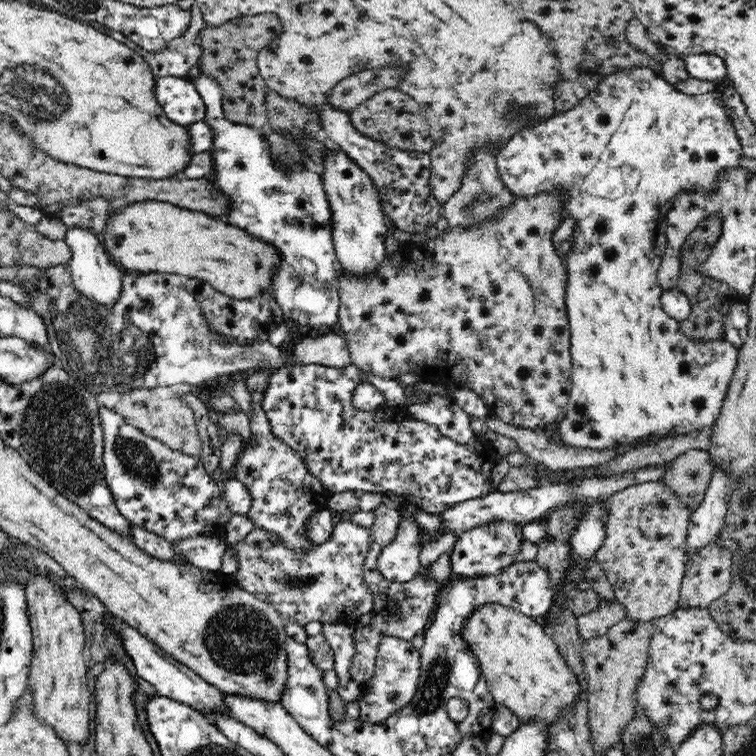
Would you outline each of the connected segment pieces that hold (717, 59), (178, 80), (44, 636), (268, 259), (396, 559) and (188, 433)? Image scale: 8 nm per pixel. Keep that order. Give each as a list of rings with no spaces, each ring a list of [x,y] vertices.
[[[687,54],[682,56],[690,77],[698,80],[721,82],[726,76],[726,63],[721,56],[712,54]]]
[[[156,77],[156,101],[172,122],[188,127],[204,120],[206,105],[196,85],[183,77]]]
[[[31,575],[27,578],[26,605],[32,642],[31,674],[28,687],[34,693],[36,717],[46,721],[56,729],[56,734],[66,741],[85,744],[90,732],[88,704],[92,700],[88,682],[88,667],[83,657],[85,632],[83,618],[66,598],[58,584],[46,575]]]
[[[134,202],[123,210],[107,214],[106,228],[99,236],[102,248],[124,271],[178,274],[206,282],[214,290],[236,300],[250,300],[264,290],[270,291],[276,266],[282,260],[276,246],[260,237],[222,219],[177,208],[167,202]]]
[[[406,497],[398,508],[400,522],[395,537],[382,548],[377,558],[377,569],[388,582],[410,582],[421,572],[419,556],[422,551],[423,530],[412,514],[421,512],[420,506]]]
[[[144,388],[128,390],[121,393],[121,397],[114,410],[123,416],[128,424],[139,428],[146,436],[163,442],[172,450],[199,458],[202,445],[195,418],[193,418],[194,410],[190,409],[182,400],[160,398],[156,390]]]

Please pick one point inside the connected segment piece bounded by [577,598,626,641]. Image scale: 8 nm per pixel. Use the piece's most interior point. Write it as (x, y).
(598, 621)

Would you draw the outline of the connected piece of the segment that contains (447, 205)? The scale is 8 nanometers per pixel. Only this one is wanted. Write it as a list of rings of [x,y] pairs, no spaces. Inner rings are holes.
[[[481,149],[472,154],[472,166],[468,168],[467,174],[464,174],[460,190],[452,194],[448,202],[444,202],[442,206],[448,225],[475,225],[484,218],[495,217],[504,206],[510,206],[511,202],[518,198],[518,196],[508,193],[508,190],[504,189],[501,184],[496,170],[496,154],[498,154],[498,150],[495,149]]]

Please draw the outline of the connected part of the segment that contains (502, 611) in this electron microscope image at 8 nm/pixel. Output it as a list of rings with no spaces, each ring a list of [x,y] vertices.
[[[500,604],[485,605],[476,610],[476,614],[464,624],[462,632],[464,641],[480,663],[482,676],[487,682],[493,701],[511,710],[519,725],[524,725],[524,722],[539,722],[543,726],[551,727],[560,718],[564,718],[566,710],[572,710],[570,706],[582,694],[579,678],[571,666],[568,666],[563,654],[560,654],[559,647],[541,620],[534,620]]]

